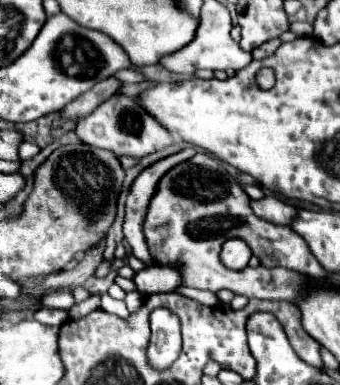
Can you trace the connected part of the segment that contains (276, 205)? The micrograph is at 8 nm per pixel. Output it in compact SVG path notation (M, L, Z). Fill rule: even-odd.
M266 195L258 201L252 199L250 207L260 219L266 219L266 221L278 223L278 225L288 225L288 221L292 221L292 217L296 215L296 207L284 203L278 197L272 197L272 195Z

